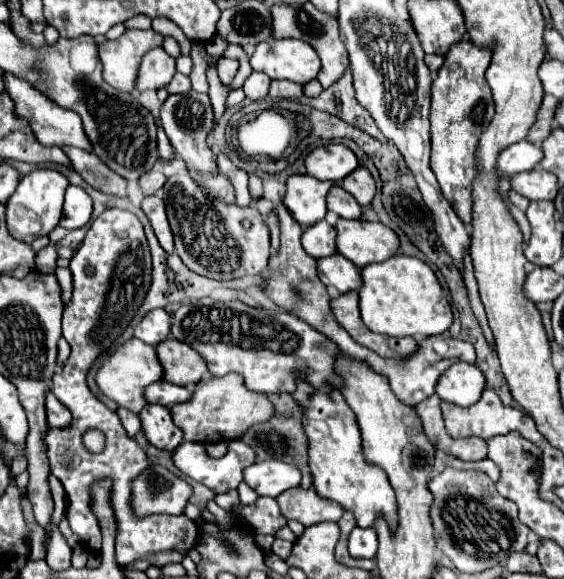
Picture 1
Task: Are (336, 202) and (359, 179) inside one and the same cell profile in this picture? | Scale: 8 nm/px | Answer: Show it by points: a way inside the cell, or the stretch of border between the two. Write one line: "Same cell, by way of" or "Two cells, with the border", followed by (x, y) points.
Two cells, with the border (339, 183), (364, 208)

